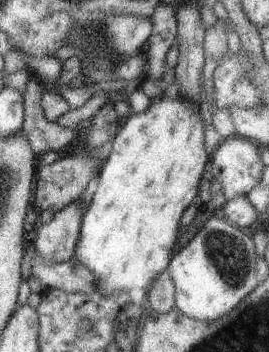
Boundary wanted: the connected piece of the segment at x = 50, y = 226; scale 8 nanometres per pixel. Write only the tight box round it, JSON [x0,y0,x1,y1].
[35,198,82,265]

